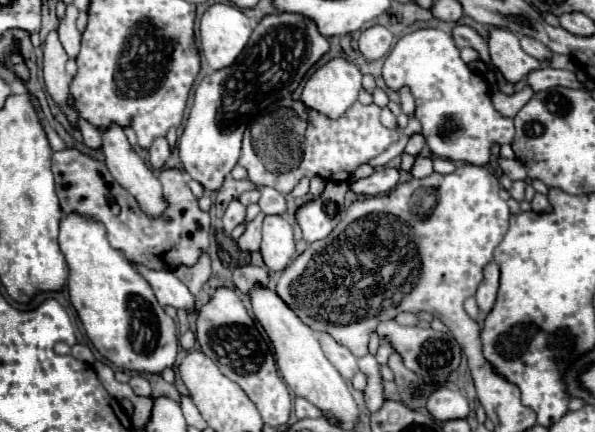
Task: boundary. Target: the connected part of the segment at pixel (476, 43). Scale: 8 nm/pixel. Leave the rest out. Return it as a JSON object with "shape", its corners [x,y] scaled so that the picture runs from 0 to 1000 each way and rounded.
{"shape":[[[787,58],[766,63],[763,76],[760,76],[760,86],[763,86],[763,95],[766,95],[770,109],[797,109],[807,123],[810,144],[824,146],[822,111],[817,90],[810,90],[793,63],[787,63]]]}

